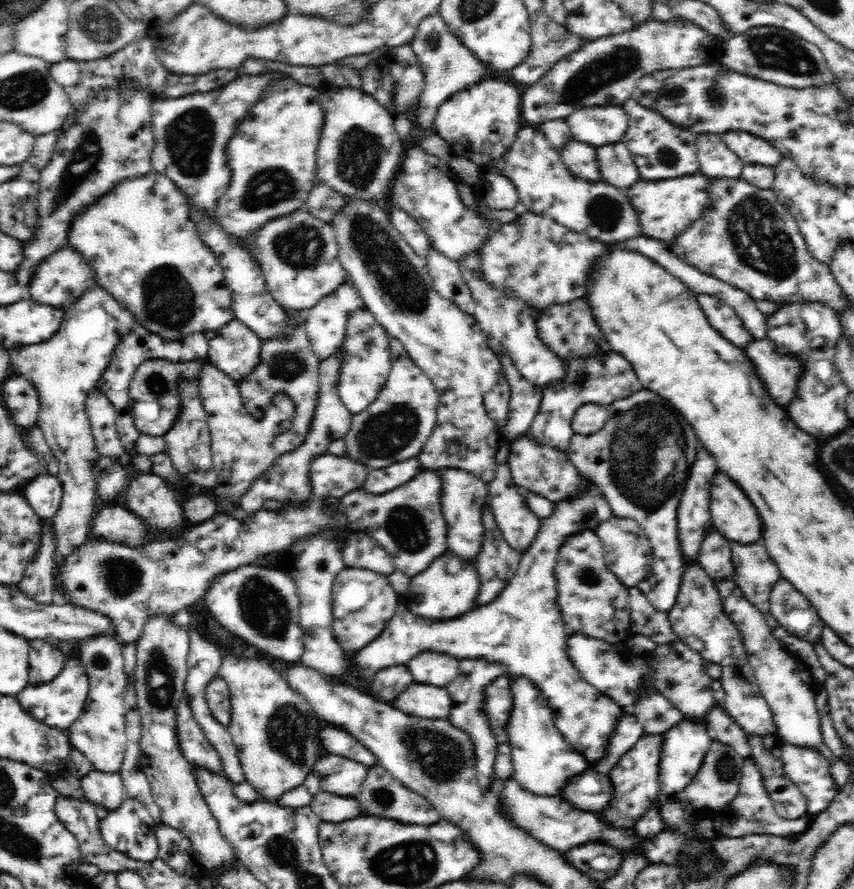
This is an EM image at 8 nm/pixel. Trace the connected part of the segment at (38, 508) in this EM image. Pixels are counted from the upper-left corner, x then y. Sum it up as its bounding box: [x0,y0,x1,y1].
[20,472,63,520]

